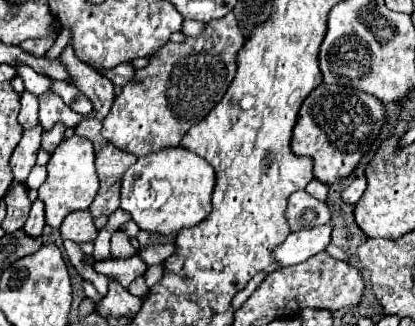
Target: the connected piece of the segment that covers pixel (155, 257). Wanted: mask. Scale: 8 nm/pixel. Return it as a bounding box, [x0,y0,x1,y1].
[139,243,175,266]

